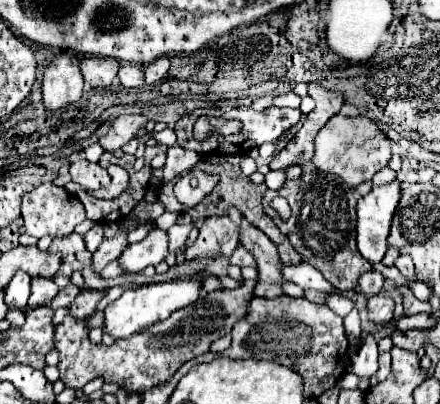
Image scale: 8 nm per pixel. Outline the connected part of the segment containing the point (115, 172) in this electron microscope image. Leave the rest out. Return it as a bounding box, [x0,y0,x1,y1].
[92,166,128,200]

